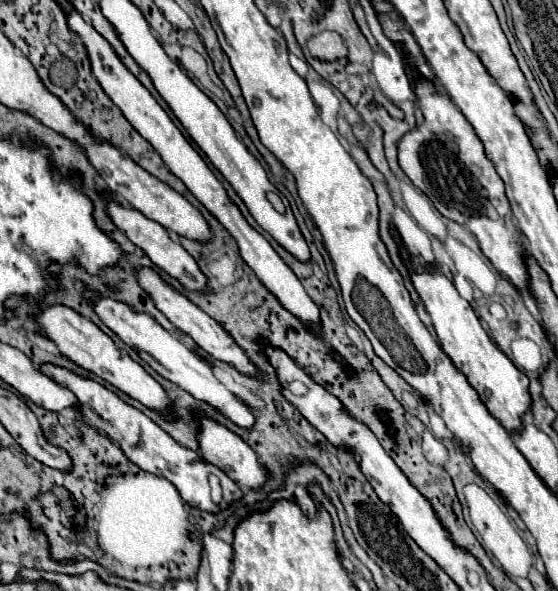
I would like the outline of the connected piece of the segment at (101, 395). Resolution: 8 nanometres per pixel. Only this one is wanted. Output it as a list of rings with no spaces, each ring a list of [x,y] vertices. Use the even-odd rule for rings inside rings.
[[[44,364],[42,370],[52,376],[56,382],[64,384],[66,388],[70,388],[78,402],[82,404],[82,414],[86,418],[86,422],[104,432],[108,438],[112,438],[114,442],[120,444],[122,452],[136,464],[140,466],[142,470],[146,472],[152,472],[156,476],[164,476],[166,480],[170,480],[180,496],[184,498],[186,504],[192,504],[192,508],[200,508],[204,512],[220,512],[222,508],[220,506],[214,506],[212,504],[212,498],[210,498],[210,482],[208,482],[208,476],[210,474],[216,474],[220,478],[220,484],[222,484],[222,490],[224,490],[224,506],[232,506],[234,502],[238,502],[244,494],[242,490],[238,488],[238,484],[234,480],[230,480],[220,468],[216,468],[214,464],[208,464],[200,452],[194,452],[194,450],[188,450],[184,446],[180,446],[176,440],[172,440],[158,424],[154,424],[146,414],[142,414],[140,410],[124,404],[114,392],[106,390],[102,384],[94,382],[94,380],[88,380],[88,378],[80,378],[72,372],[68,372],[66,368],[58,368],[58,366],[52,366],[52,364]]]

